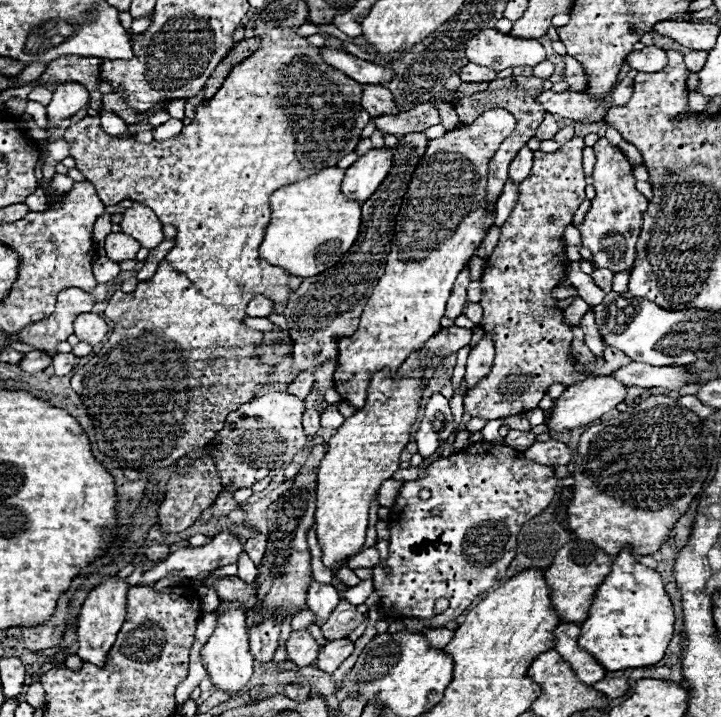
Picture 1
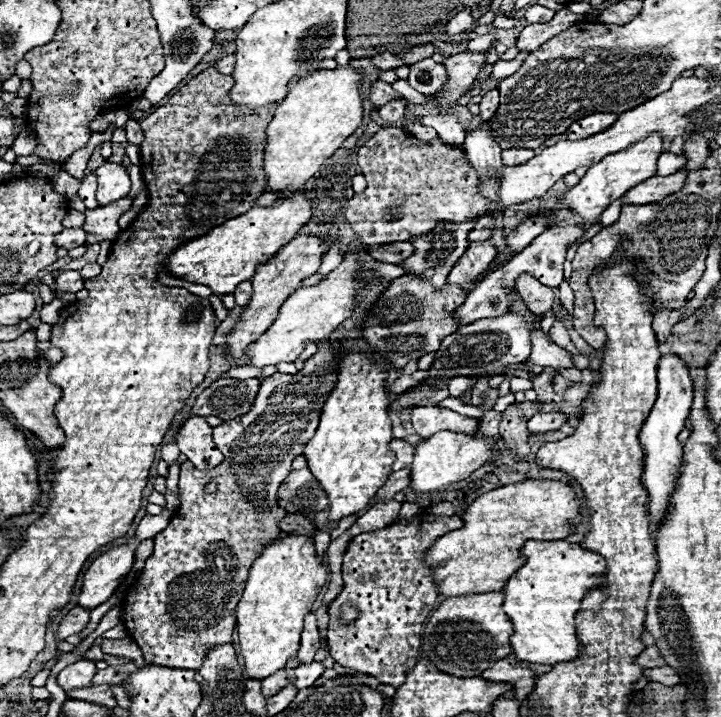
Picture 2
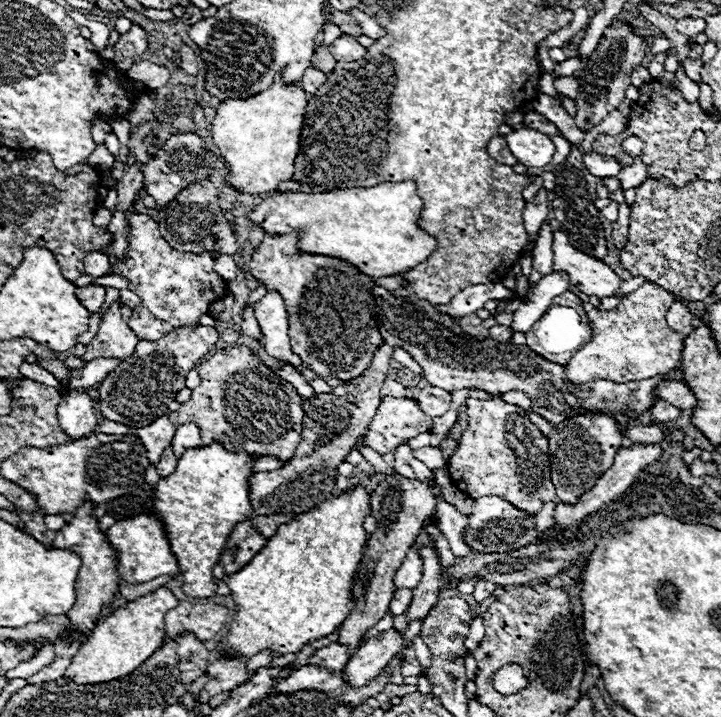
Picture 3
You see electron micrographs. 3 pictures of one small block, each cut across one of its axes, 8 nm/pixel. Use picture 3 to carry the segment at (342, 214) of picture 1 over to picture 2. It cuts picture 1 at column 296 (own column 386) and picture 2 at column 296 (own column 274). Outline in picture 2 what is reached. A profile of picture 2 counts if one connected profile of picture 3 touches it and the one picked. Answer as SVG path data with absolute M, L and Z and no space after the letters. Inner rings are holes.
M294 192L282 202L266 208L252 208L244 216L236 216L226 224L210 230L206 236L182 244L168 258L168 268L176 278L210 286L216 296L232 294L234 288L254 276L260 264L266 264L300 228L310 220L312 210L304 192Z

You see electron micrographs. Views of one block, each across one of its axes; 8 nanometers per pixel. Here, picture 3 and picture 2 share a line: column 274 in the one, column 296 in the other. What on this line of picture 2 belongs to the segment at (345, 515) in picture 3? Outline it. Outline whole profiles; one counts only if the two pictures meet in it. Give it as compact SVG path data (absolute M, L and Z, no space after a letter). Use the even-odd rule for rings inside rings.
M284 534L262 550L250 568L250 576L236 608L240 652L250 678L264 680L284 668L288 658L294 658L304 630L304 616L310 614L316 596L326 584L328 568L316 554L314 538L302 534Z

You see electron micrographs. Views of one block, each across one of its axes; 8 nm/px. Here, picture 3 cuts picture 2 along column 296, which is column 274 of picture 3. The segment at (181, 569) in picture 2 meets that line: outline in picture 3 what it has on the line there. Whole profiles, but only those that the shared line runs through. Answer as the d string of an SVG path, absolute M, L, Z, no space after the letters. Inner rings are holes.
M232 346L226 348L226 352L210 354L210 358L198 364L196 370L202 382L198 388L192 390L190 400L184 402L180 410L170 412L170 420L174 424L184 424L184 422L198 424L204 446L212 444L214 440L220 440L226 444L228 450L246 450L248 454L254 456L276 456L284 462L288 462L294 456L296 446L302 438L302 418L304 418L302 398L298 396L294 386L282 380L280 376L276 376L256 352L252 352L248 346Z

